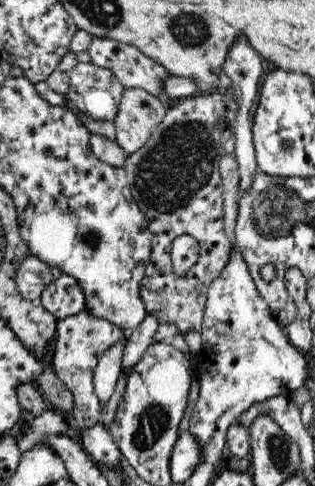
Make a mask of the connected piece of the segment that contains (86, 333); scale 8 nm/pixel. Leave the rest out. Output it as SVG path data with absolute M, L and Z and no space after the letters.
M85 309L74 316L57 319L55 360L52 368L56 375L68 386L74 395L72 416L76 426L81 429L97 426L102 416L103 406L98 401L98 396L93 388L93 375L100 358L118 343L118 340L128 337L128 332L109 320L98 318Z

